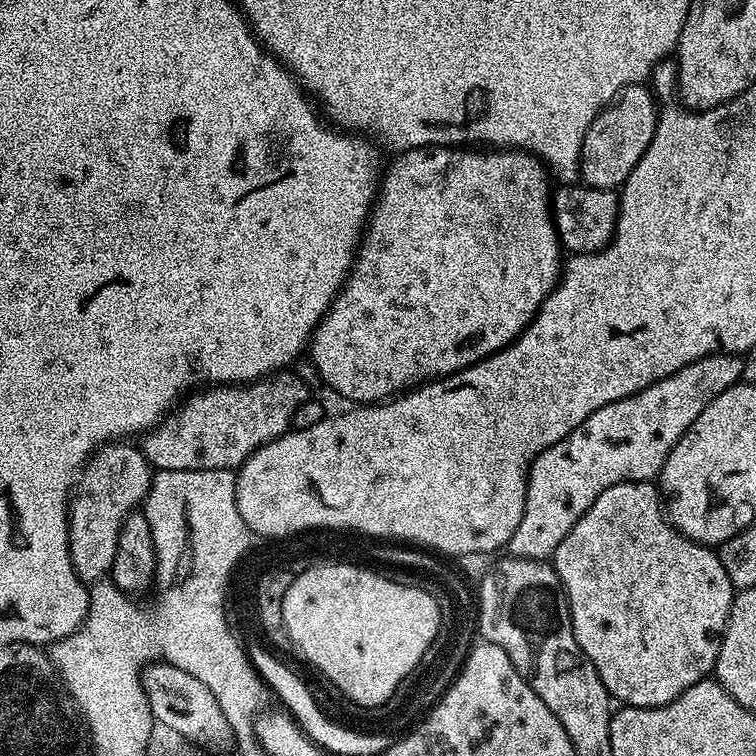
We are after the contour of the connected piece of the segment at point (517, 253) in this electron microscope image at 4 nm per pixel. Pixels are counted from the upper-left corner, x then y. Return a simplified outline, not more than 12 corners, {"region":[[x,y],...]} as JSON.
{"region":[[385,167],[310,353],[363,406],[512,343],[562,271],[549,169]]}

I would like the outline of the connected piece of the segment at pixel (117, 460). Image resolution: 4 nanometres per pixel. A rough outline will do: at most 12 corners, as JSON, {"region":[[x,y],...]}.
{"region":[[109,442],[80,472],[68,549],[91,586],[112,571],[122,522],[154,469],[139,447]]}

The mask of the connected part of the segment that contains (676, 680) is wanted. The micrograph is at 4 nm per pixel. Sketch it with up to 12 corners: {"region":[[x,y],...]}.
{"region":[[653,481],[602,490],[550,557],[609,697],[715,669],[734,589]]}

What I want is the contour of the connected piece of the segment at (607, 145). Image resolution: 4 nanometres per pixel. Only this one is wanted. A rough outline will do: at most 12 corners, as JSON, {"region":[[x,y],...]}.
{"region":[[632,84],[596,115],[579,179],[616,190],[654,138],[658,101]]}

